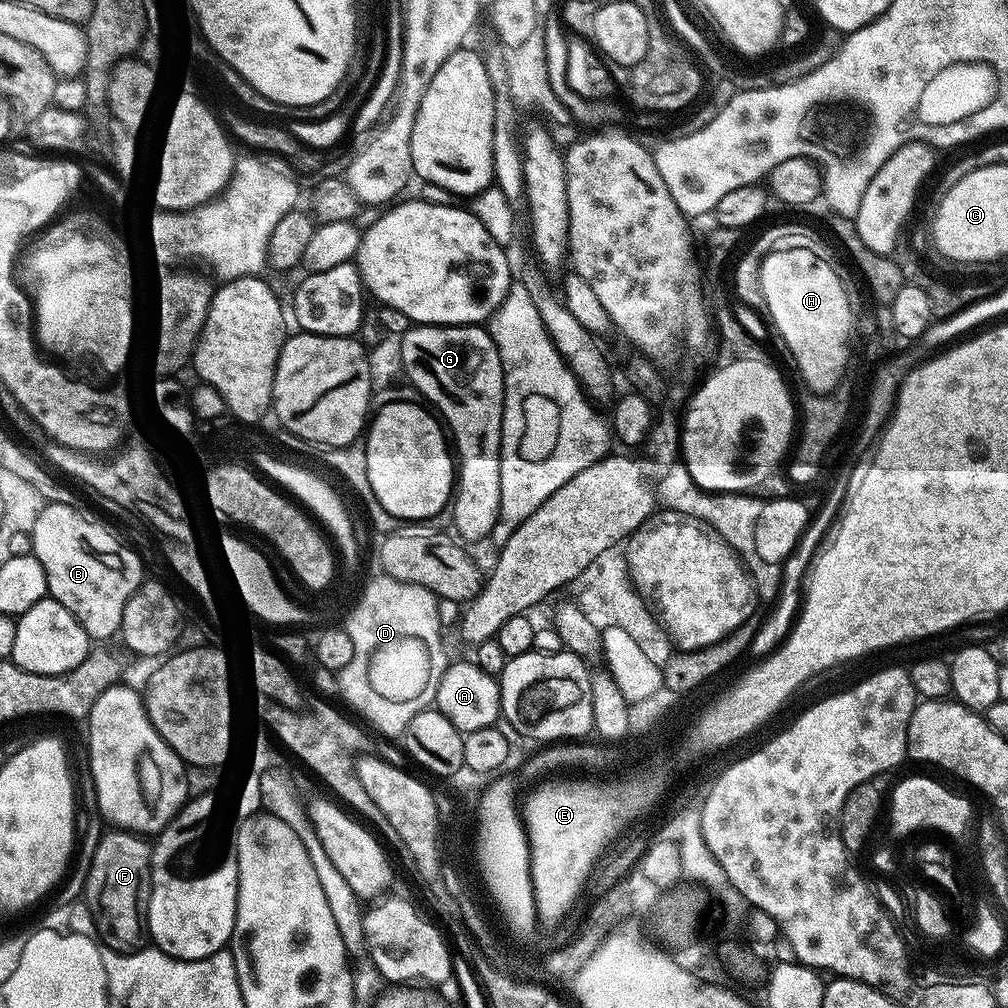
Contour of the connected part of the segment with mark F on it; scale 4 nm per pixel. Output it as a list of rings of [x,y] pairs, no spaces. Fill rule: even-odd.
[[[113,831],[113,836],[104,836],[92,852],[88,873],[84,876],[82,900],[92,912],[97,934],[101,942],[118,952],[137,952],[146,944],[148,922],[148,895],[152,893],[152,850],[143,835],[134,832]]]

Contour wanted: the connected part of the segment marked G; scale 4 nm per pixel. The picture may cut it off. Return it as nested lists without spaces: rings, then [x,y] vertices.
[[[422,324],[401,336],[401,362],[403,375],[429,400],[427,403],[442,417],[454,441],[458,483],[450,513],[456,530],[467,543],[486,540],[500,518],[504,374],[496,343],[480,326]]]

